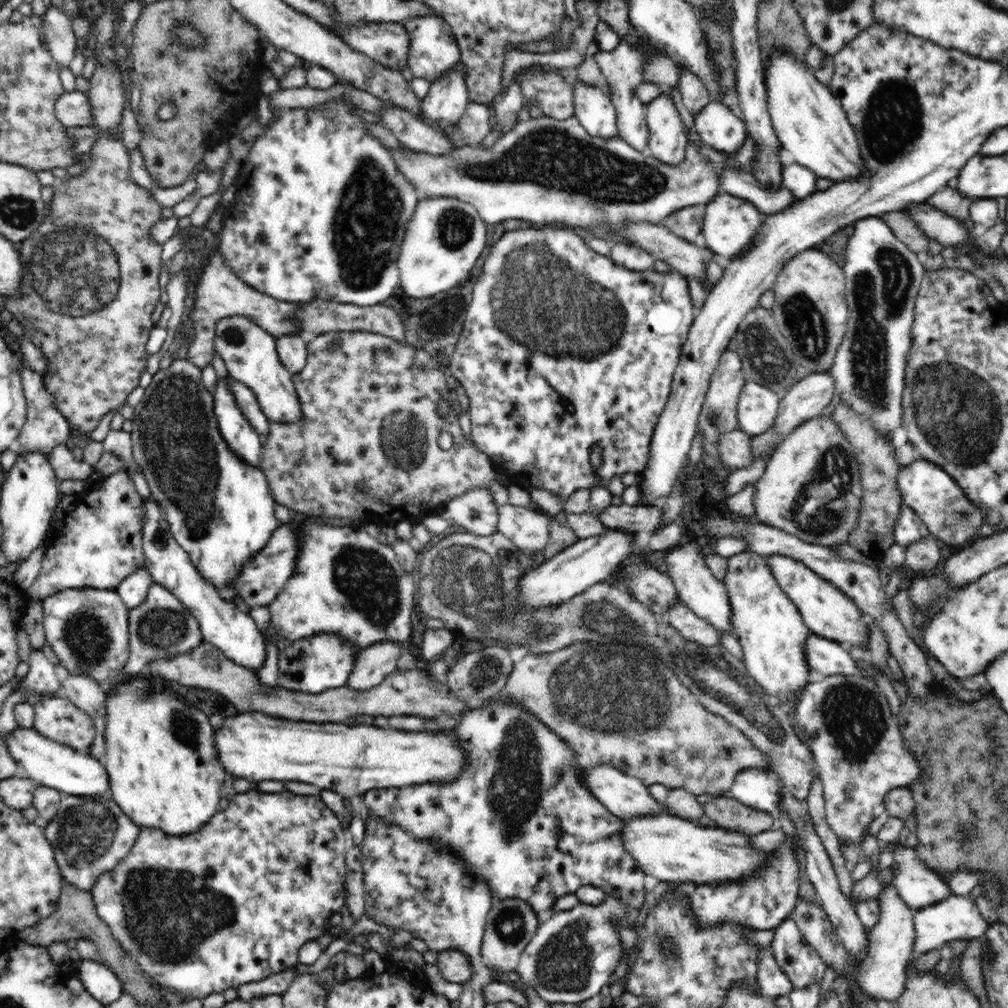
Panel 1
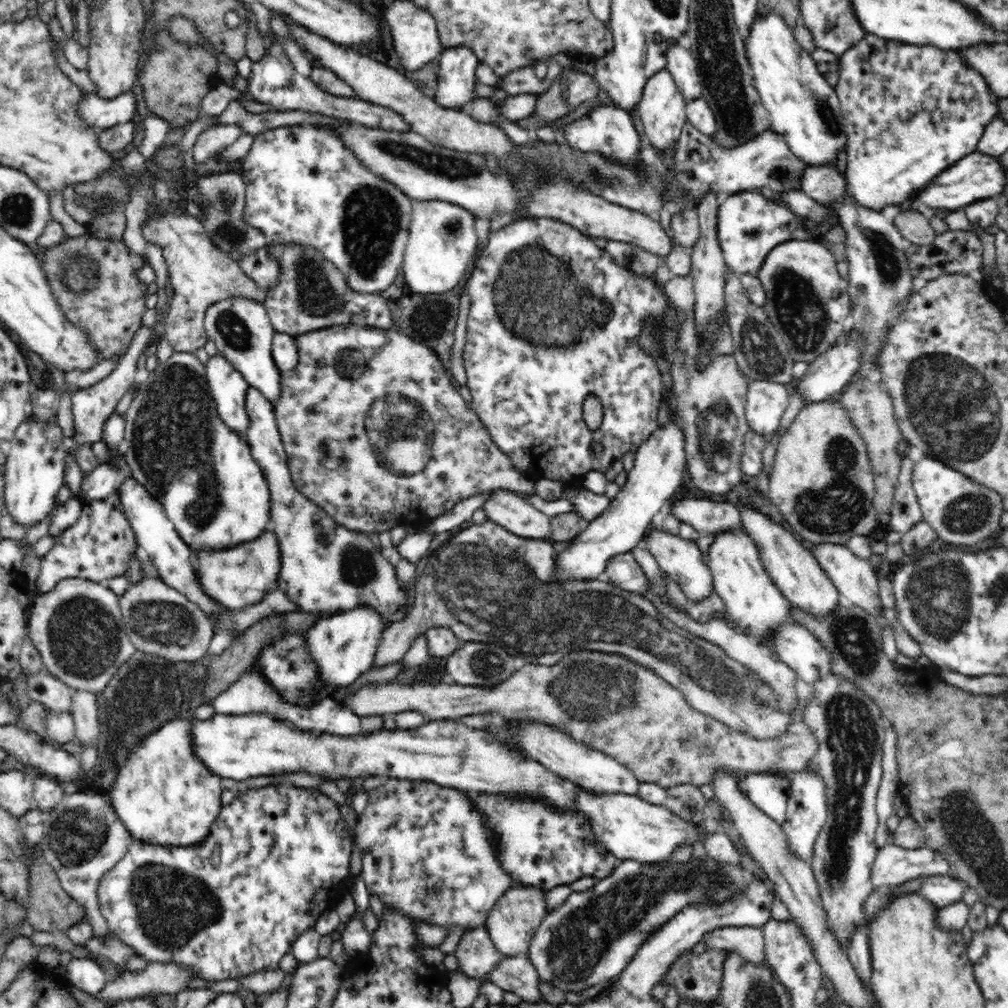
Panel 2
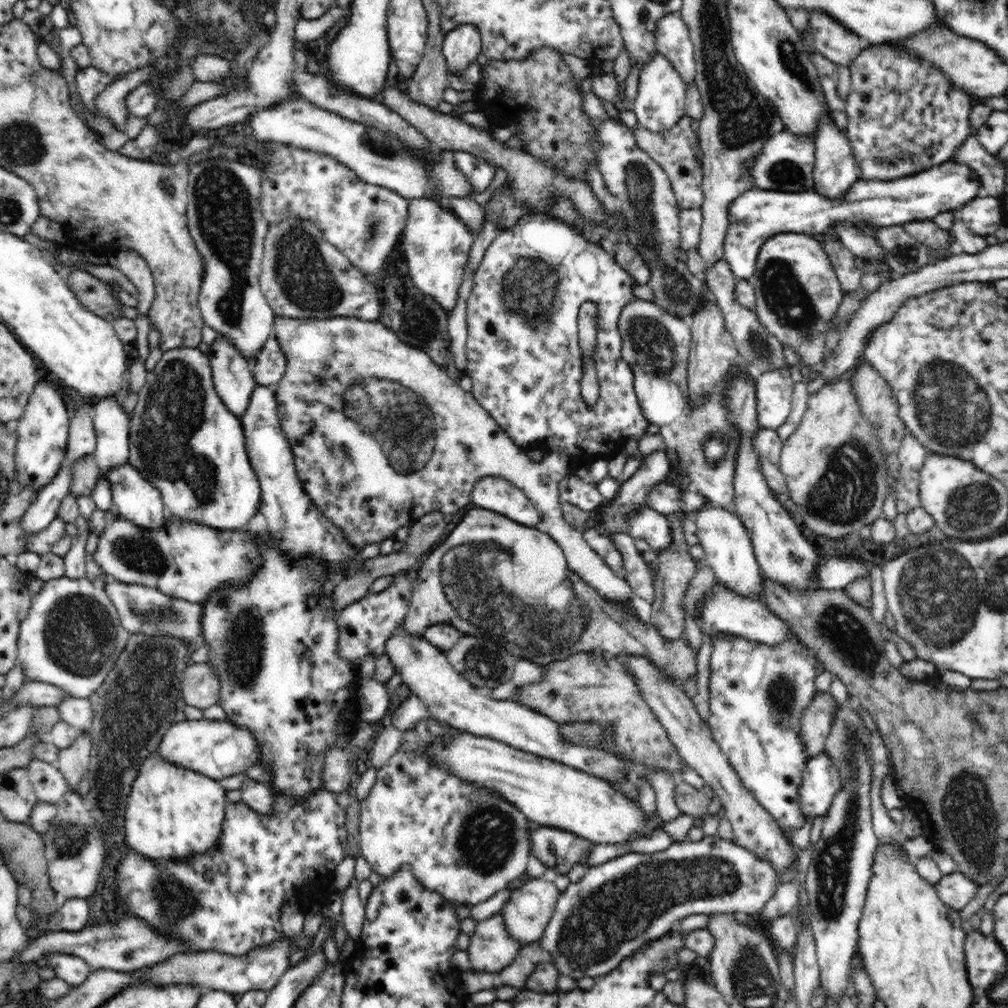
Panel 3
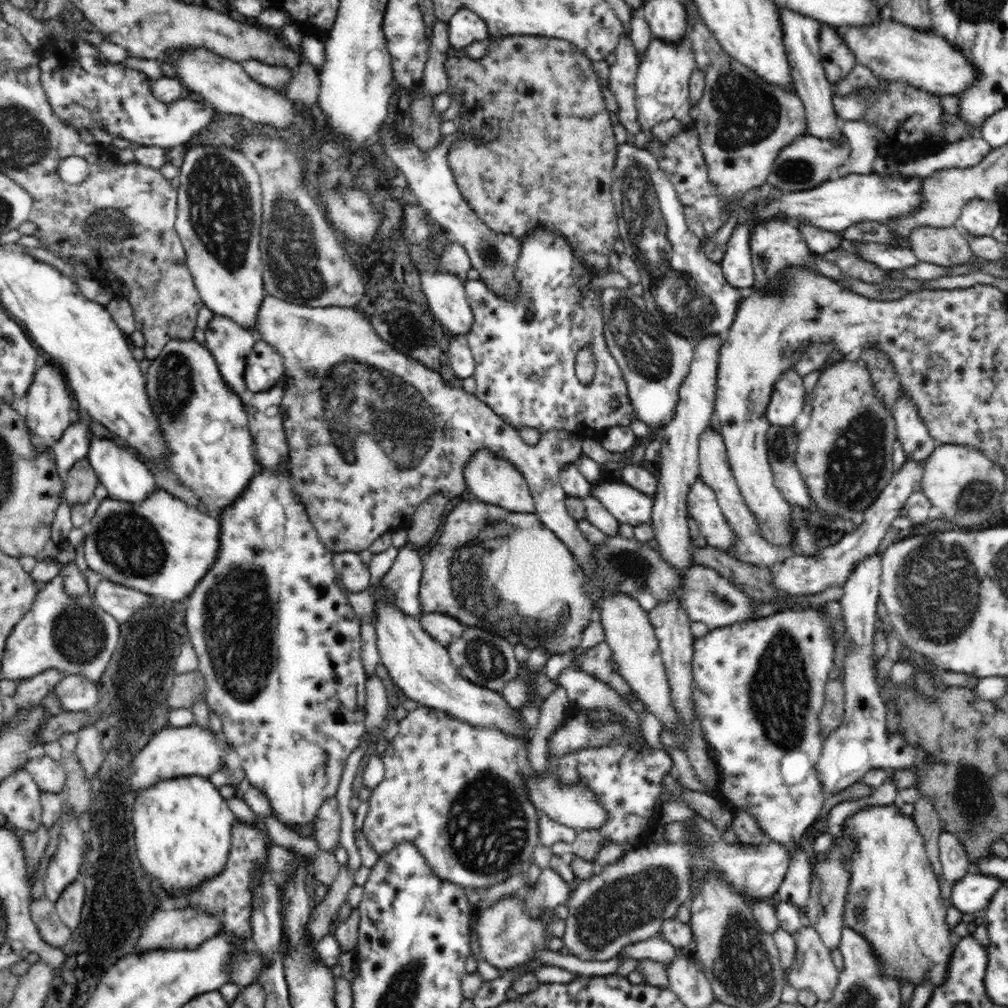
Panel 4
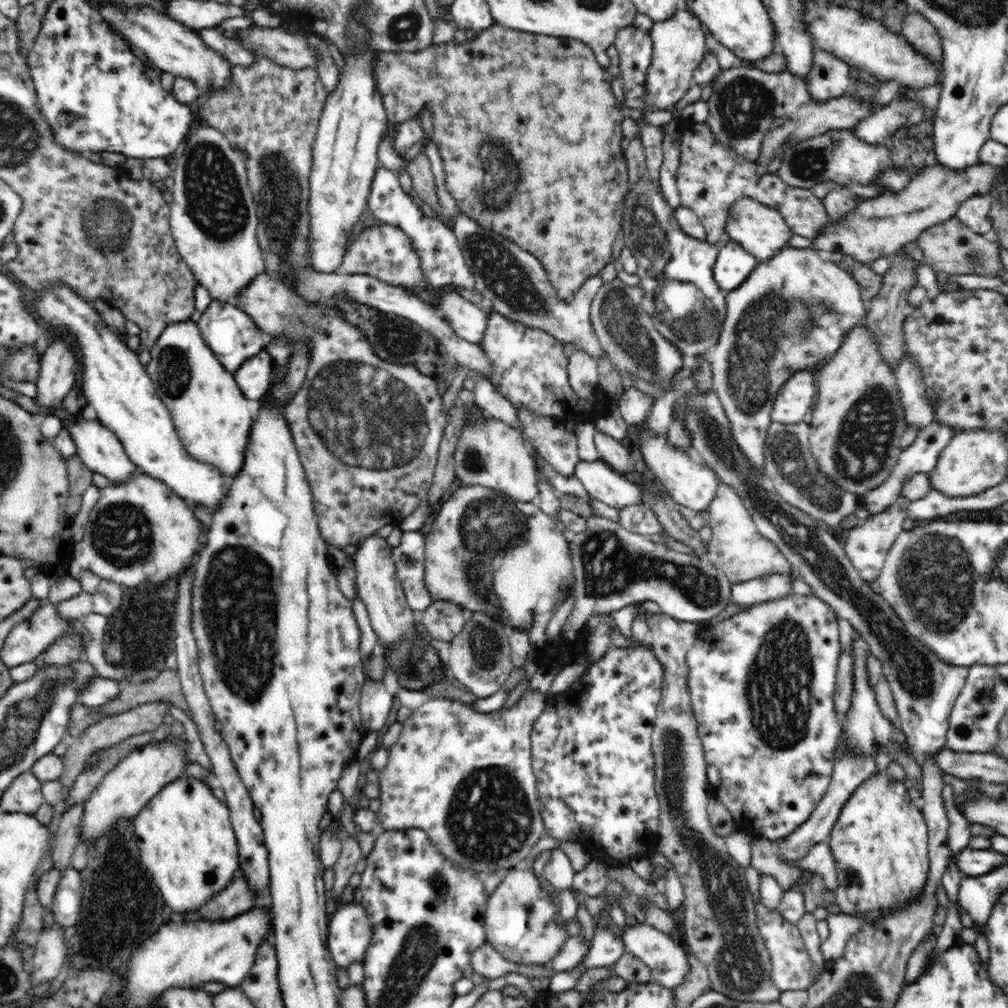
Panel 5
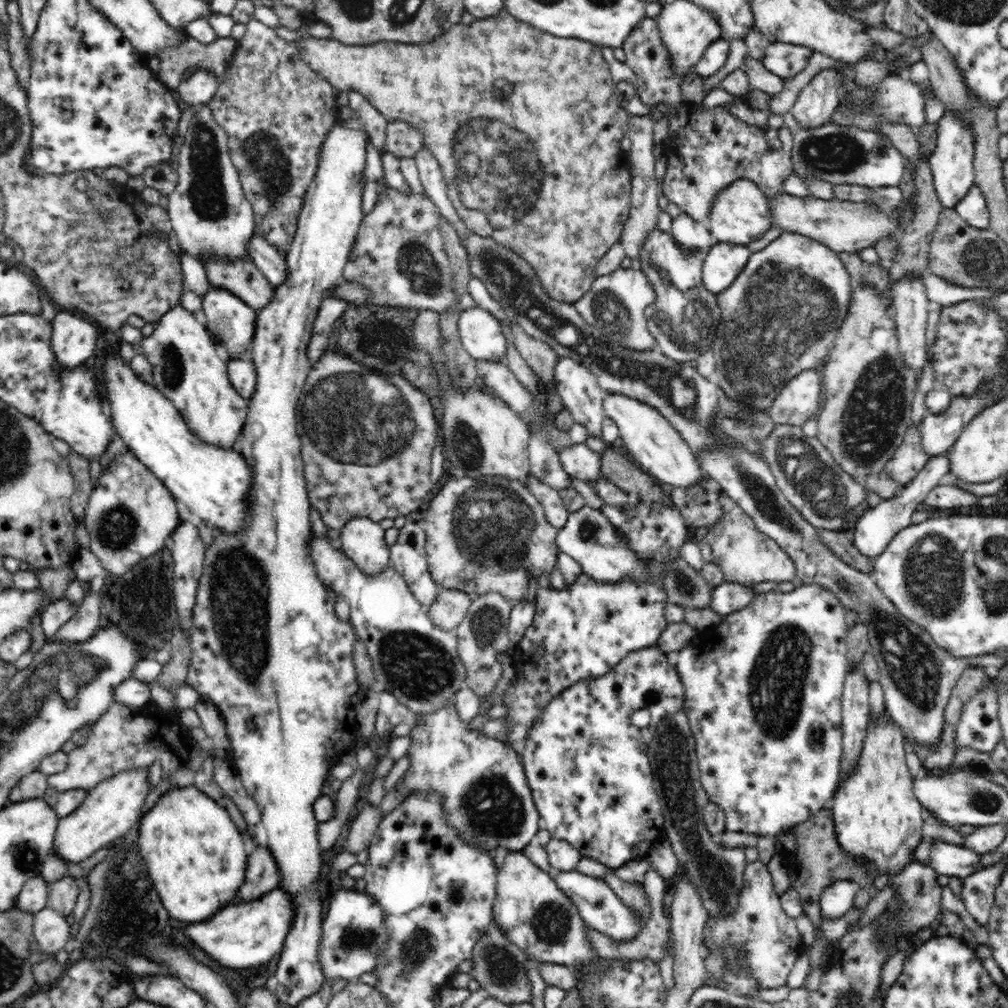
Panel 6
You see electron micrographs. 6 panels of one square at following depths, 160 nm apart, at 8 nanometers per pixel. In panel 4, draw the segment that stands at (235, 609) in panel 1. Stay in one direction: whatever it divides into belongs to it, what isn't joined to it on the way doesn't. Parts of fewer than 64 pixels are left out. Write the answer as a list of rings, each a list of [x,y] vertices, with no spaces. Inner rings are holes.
[[[92,436],[87,459],[97,474],[99,483],[106,488],[108,497],[112,500],[136,504],[146,501],[157,492],[156,478],[148,470],[147,464],[144,464],[132,450],[123,448],[118,440]]]

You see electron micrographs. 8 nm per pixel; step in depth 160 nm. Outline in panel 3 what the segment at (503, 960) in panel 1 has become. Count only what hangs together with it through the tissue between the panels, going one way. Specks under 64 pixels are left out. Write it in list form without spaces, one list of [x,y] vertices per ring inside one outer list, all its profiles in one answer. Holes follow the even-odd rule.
[[[549,877],[529,878],[522,886],[512,890],[509,899],[500,910],[506,931],[512,934],[512,939],[522,945],[530,945],[540,940],[556,908],[560,893]]]

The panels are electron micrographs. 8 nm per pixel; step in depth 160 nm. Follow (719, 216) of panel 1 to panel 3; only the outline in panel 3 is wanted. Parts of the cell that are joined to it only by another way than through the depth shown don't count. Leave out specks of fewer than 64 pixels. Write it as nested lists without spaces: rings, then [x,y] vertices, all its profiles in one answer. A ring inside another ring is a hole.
[[[947,161],[906,178],[857,179],[840,200],[826,198],[813,189],[806,192],[776,192],[752,188],[743,192],[729,206],[723,259],[730,265],[737,280],[746,280],[756,270],[756,260],[762,244],[776,234],[794,232],[813,236],[833,231],[833,226],[839,222],[866,223],[882,228],[932,219],[940,212],[958,212],[972,198],[980,196],[981,187],[980,176],[972,168],[966,164]]]

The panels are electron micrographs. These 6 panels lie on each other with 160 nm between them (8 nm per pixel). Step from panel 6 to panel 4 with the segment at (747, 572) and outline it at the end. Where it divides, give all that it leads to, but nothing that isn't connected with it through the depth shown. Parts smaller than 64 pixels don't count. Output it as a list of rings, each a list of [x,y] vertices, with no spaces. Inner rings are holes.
[[[712,426],[706,427],[699,438],[699,476],[708,487],[714,490],[717,504],[737,537],[736,542],[728,550],[730,556],[746,564],[768,567],[775,570],[777,566],[792,555],[788,551],[788,547],[774,546],[760,535],[758,523],[756,523],[754,515],[750,513],[749,508],[744,503],[742,493],[740,493],[733,472],[731,471],[722,433],[714,431]]]

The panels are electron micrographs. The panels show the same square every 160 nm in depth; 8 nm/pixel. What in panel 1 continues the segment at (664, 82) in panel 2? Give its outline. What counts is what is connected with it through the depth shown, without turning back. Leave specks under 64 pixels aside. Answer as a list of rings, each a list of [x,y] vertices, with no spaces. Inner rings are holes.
[[[662,93],[646,105],[651,156],[664,164],[680,164],[686,158],[688,137],[673,100]]]

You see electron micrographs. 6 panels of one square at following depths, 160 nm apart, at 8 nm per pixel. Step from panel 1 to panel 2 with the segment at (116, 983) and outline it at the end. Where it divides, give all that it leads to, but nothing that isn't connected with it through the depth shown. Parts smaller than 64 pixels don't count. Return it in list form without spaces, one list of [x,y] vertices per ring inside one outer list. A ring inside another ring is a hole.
[[[87,958],[70,960],[66,973],[65,984],[78,987],[90,995],[98,995],[108,980],[106,970],[96,961]]]

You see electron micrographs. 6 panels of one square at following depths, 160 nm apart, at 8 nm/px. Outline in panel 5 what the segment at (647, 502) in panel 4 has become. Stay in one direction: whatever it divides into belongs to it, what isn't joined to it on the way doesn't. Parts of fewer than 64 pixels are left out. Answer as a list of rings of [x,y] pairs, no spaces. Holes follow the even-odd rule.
[[[603,460],[578,462],[575,477],[592,499],[600,500],[616,511],[630,505],[643,504],[643,490],[640,486],[625,480]]]

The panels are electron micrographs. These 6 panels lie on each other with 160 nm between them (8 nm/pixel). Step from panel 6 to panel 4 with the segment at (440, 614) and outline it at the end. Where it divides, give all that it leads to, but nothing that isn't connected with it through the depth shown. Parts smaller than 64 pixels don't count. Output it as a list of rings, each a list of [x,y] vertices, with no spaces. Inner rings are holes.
[[[439,612],[421,613],[418,621],[422,628],[436,641],[447,647],[454,639],[460,638],[466,626],[453,616]]]

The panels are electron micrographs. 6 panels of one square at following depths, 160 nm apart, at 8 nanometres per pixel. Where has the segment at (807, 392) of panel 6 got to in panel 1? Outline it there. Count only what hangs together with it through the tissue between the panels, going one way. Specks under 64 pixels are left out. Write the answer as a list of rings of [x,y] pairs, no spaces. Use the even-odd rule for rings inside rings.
[[[746,381],[739,396],[737,423],[739,429],[758,436],[774,424],[781,398],[764,385]]]

